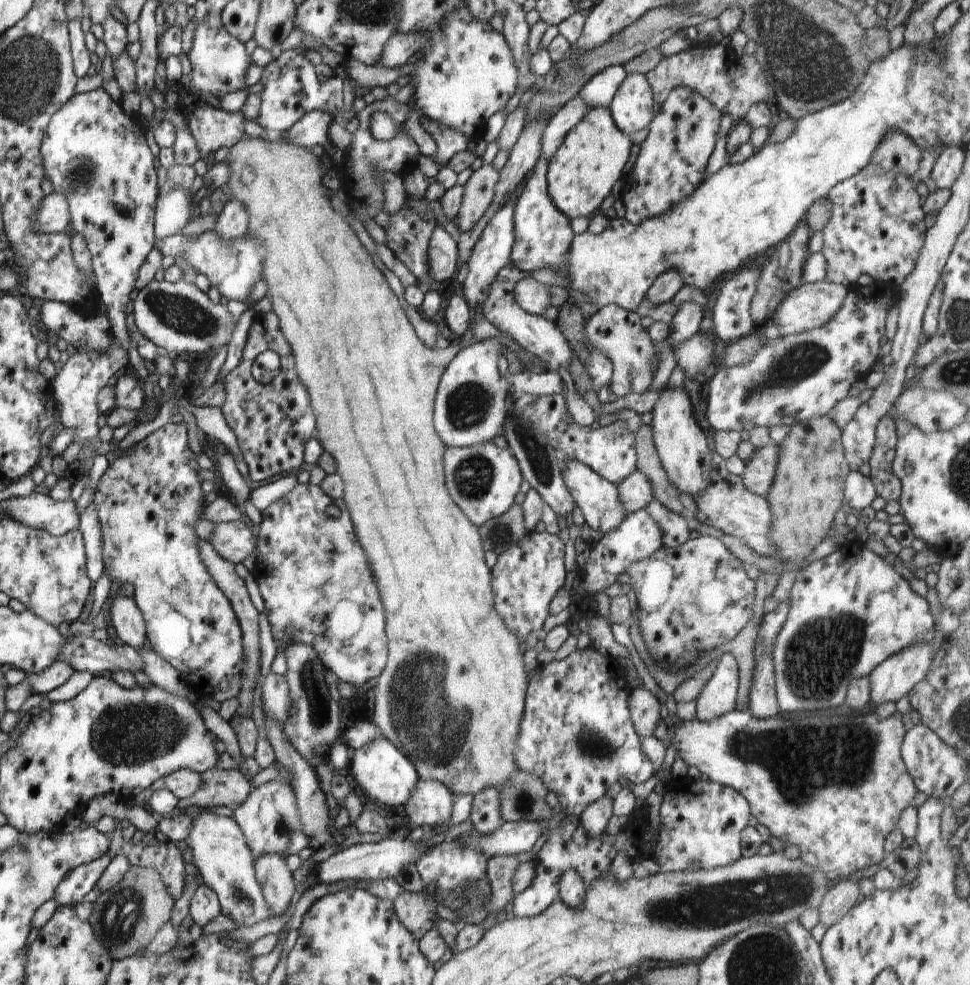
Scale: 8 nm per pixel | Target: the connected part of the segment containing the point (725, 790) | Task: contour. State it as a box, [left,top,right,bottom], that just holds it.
[650,780,750,873]

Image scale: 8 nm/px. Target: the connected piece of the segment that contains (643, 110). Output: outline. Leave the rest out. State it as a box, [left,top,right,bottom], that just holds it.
[609,74,654,138]

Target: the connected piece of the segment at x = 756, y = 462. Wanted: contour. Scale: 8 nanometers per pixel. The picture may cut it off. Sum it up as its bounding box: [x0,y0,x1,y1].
[743,440,780,496]

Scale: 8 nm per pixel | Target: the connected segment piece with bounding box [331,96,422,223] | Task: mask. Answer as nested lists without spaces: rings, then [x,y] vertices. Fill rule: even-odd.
[[[387,96],[384,100],[376,100],[372,104],[365,106],[363,110],[357,113],[359,122],[358,129],[353,133],[350,144],[345,149],[340,149],[333,152],[332,168],[342,177],[342,189],[340,193],[347,202],[350,212],[354,214],[354,218],[360,220],[362,223],[367,218],[373,218],[373,212],[383,208],[384,194],[382,186],[376,184],[372,178],[372,168],[376,166],[378,170],[386,170],[394,174],[402,176],[408,182],[409,175],[418,168],[418,156],[422,156],[418,144],[414,142],[404,130],[398,130],[398,134],[390,140],[381,141],[372,136],[370,130],[370,118],[374,112],[384,112],[388,114],[398,126],[402,126],[404,118],[407,113],[412,110],[413,99],[410,102],[399,103],[394,97]]]

